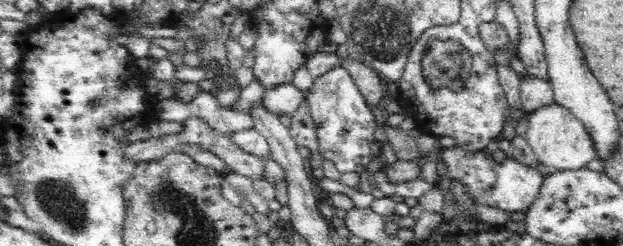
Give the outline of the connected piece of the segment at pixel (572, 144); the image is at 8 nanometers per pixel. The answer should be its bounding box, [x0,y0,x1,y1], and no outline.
[524,102,597,173]

